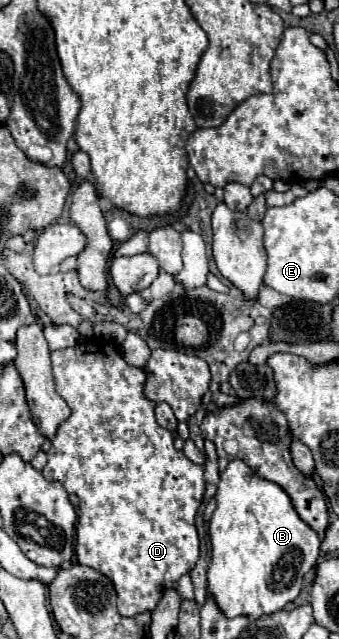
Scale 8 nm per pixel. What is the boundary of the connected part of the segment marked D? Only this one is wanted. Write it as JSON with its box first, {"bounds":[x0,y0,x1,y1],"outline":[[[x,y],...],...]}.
{"bounds":[43,339,205,617],"outline":[[[83,339],[79,345],[83,347],[67,347],[67,349],[59,349],[51,353],[51,361],[53,361],[53,377],[57,383],[57,393],[65,399],[65,403],[71,409],[71,415],[67,421],[63,421],[53,437],[53,445],[47,453],[47,465],[43,469],[43,477],[47,481],[57,481],[65,487],[67,493],[75,493],[79,497],[79,519],[77,519],[77,531],[75,531],[75,557],[77,563],[87,565],[97,569],[99,573],[103,573],[105,577],[109,577],[113,581],[115,593],[117,593],[117,611],[121,613],[121,617],[133,617],[137,613],[145,613],[145,611],[153,611],[157,607],[157,603],[161,601],[161,597],[165,595],[165,591],[175,589],[177,581],[189,573],[197,559],[199,559],[199,539],[197,539],[197,529],[195,529],[195,515],[197,509],[203,501],[203,493],[205,493],[205,479],[203,479],[203,467],[191,463],[183,451],[177,451],[173,447],[173,435],[171,431],[163,429],[157,425],[155,421],[155,403],[147,401],[143,397],[143,383],[145,383],[145,373],[139,367],[131,367],[125,363],[123,355],[119,353],[117,345],[101,341],[101,339]]]}

